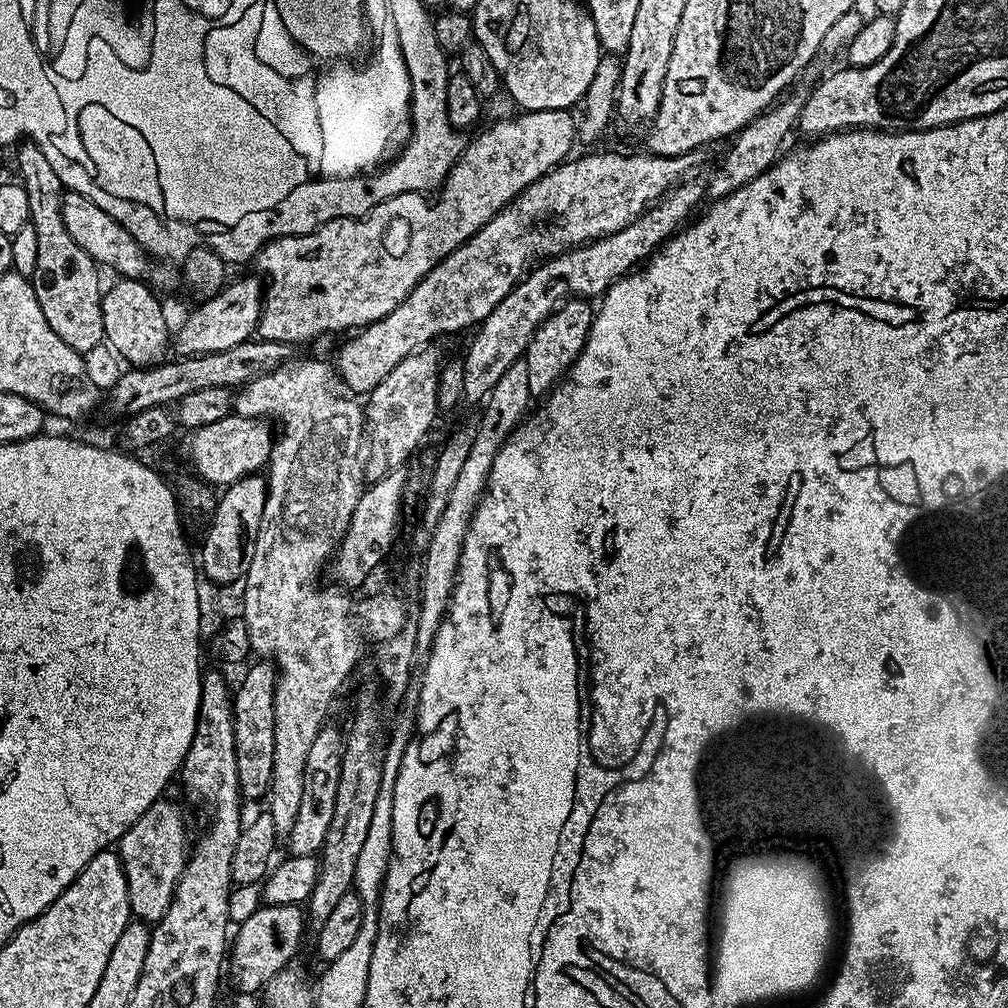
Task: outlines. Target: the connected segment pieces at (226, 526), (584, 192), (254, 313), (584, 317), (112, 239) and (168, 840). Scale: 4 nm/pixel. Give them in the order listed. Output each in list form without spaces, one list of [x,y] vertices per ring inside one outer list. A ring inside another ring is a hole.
[[[253,474],[240,480],[238,483],[229,484],[219,500],[212,522],[208,528],[202,558],[200,557],[200,570],[203,577],[217,586],[224,584],[239,583],[243,581],[246,573],[249,572],[251,559],[254,558],[254,545],[258,538],[258,527],[262,522],[262,512],[265,509],[265,500],[268,497],[267,479],[260,474]]]
[[[592,152],[581,160],[569,158],[535,180],[513,203],[490,218],[490,222],[477,230],[466,243],[455,248],[445,260],[435,264],[424,276],[424,280],[418,282],[414,290],[410,290],[407,298],[393,312],[386,314],[386,318],[359,329],[358,334],[353,335],[356,336],[353,340],[348,340],[341,346],[340,357],[334,360],[334,367],[344,388],[352,394],[371,394],[380,385],[382,378],[386,378],[386,374],[390,374],[390,370],[394,370],[398,362],[410,358],[410,354],[429,347],[447,332],[460,332],[463,328],[475,329],[490,314],[490,310],[494,310],[494,306],[498,306],[498,302],[502,302],[502,298],[506,298],[506,294],[510,294],[510,290],[514,290],[516,284],[524,279],[533,261],[537,258],[561,256],[572,248],[601,240],[603,236],[630,226],[630,222],[647,212],[656,201],[664,199],[691,173],[688,171],[699,162],[701,153],[687,152],[681,156],[643,155],[619,156],[616,152]]]
[[[253,274],[242,280],[233,279],[225,283],[218,294],[211,295],[201,308],[196,308],[184,320],[184,325],[180,328],[180,333],[175,333],[174,348],[180,351],[181,357],[206,356],[211,352],[224,352],[231,347],[238,346],[239,343],[246,343],[257,335],[260,326],[260,312],[264,309],[265,285],[259,275]]]
[[[569,298],[560,307],[555,308],[536,329],[534,338],[530,338],[523,358],[527,365],[527,381],[533,398],[547,397],[548,393],[567,377],[572,363],[582,354],[588,341],[594,308],[587,299]]]
[[[65,191],[62,198],[62,220],[66,222],[70,238],[74,238],[74,242],[78,242],[78,246],[82,246],[82,250],[86,250],[86,254],[90,254],[92,261],[101,269],[109,268],[110,271],[117,272],[117,277],[125,280],[142,280],[160,294],[172,292],[182,284],[181,273],[172,269],[175,267],[149,256],[132,237],[130,230],[126,230],[113,216],[106,214],[102,206],[90,202],[90,198],[77,192]]]
[[[169,798],[155,800],[126,830],[126,834],[118,842],[118,855],[128,887],[128,901],[132,907],[132,916],[137,921],[154,926],[170,910],[170,902],[174,898],[176,883],[180,881],[182,870],[190,855],[190,840],[188,844],[188,824],[184,821],[184,812]]]

